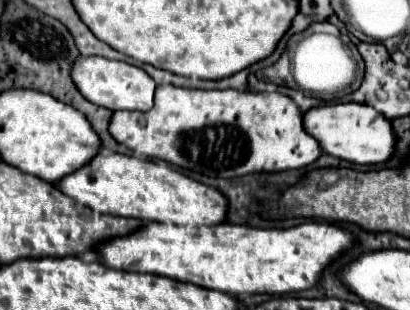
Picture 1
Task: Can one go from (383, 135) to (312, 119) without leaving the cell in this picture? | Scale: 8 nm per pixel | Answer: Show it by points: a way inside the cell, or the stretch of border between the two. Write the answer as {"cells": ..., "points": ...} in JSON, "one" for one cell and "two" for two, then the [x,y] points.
{"cells":"one","points":[[336,133],[323,123]]}

